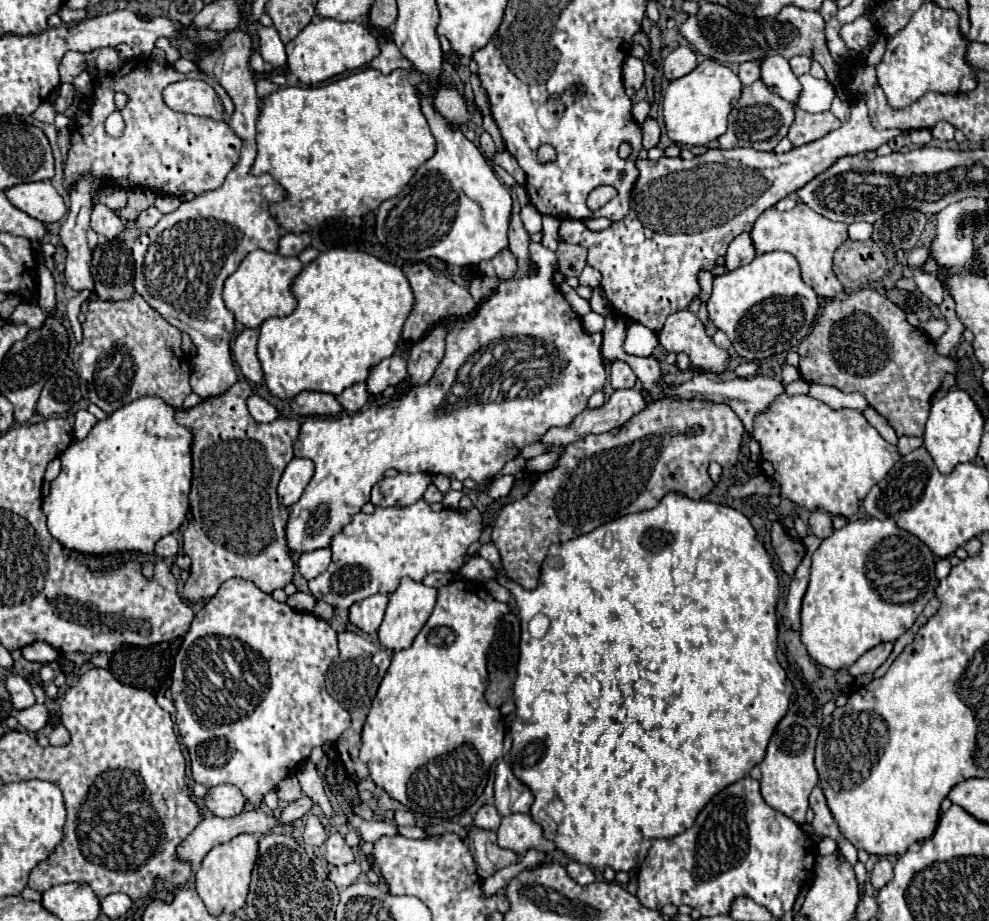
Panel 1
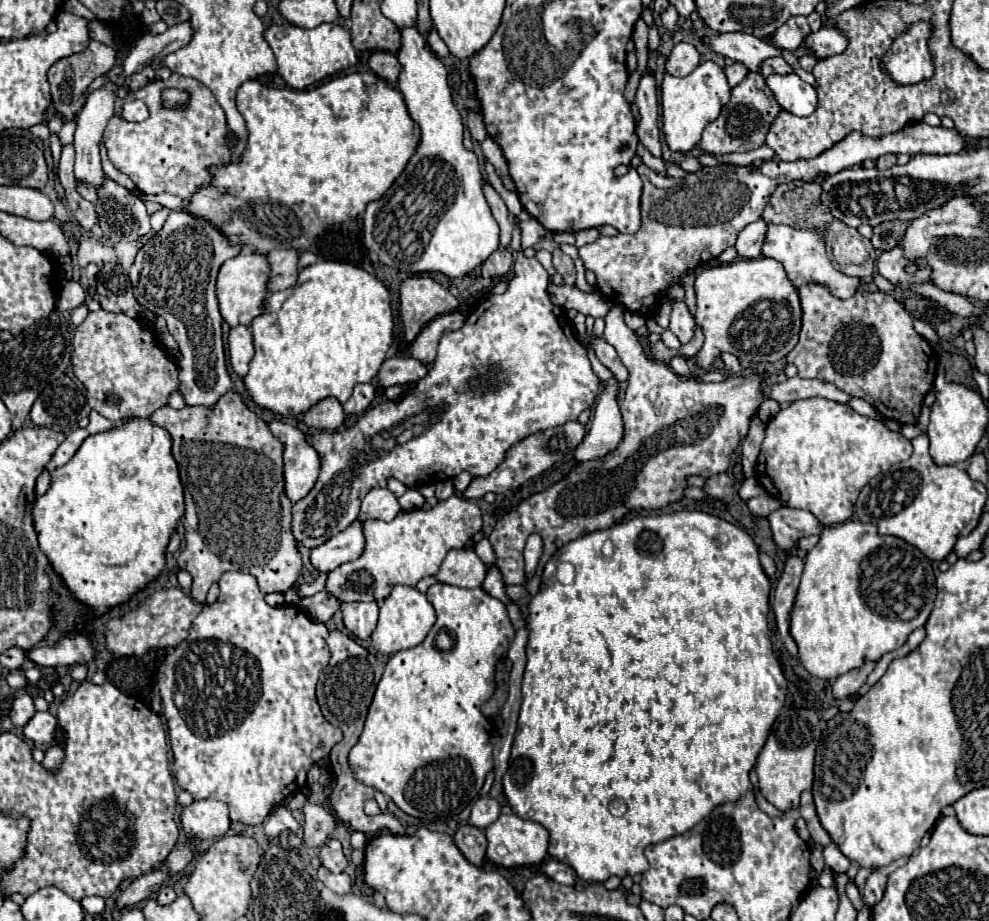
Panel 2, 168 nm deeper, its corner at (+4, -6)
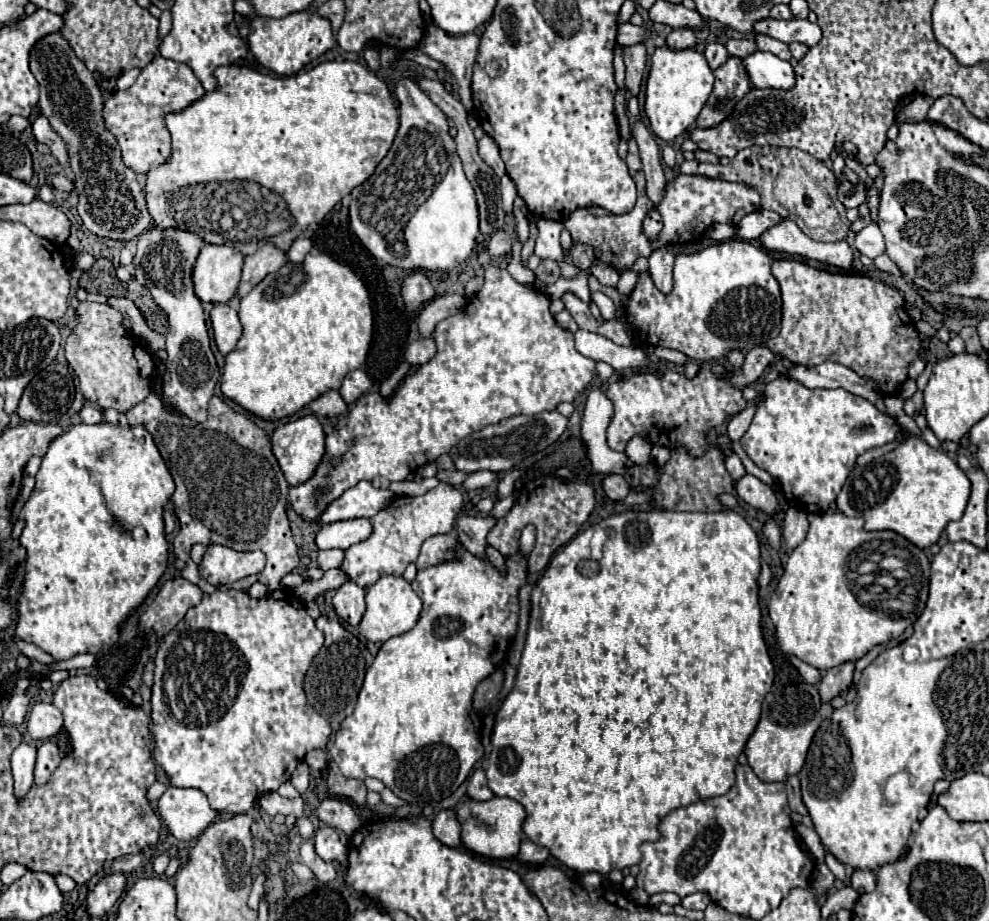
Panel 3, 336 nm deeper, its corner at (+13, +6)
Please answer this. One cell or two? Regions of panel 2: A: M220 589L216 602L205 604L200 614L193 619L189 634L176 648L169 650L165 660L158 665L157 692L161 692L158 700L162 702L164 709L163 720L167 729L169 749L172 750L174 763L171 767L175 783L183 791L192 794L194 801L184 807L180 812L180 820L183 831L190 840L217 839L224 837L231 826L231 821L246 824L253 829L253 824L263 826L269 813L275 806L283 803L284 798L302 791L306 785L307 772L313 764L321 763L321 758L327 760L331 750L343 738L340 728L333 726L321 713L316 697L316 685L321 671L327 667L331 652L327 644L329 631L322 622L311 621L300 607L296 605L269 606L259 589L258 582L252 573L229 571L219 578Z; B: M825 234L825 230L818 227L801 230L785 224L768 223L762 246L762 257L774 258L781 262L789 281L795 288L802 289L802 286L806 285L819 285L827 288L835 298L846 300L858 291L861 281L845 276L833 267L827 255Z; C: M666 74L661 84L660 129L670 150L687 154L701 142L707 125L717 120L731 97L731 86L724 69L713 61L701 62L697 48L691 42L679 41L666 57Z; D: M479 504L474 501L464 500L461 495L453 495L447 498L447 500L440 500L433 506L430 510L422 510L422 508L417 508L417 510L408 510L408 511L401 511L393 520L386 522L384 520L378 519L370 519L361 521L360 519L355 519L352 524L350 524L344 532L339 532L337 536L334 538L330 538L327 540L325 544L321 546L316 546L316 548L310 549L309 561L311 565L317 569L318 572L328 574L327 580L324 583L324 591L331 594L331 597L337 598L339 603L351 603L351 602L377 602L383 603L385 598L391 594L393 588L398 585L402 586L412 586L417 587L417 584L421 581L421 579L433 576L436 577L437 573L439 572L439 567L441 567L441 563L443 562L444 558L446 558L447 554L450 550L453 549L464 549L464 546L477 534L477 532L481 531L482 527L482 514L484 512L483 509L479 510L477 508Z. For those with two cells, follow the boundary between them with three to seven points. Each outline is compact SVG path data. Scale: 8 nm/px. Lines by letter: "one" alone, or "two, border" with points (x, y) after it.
A: two, border (194, 801), (206, 797), (220, 799), (228, 806), (228, 815), (232, 820)
B: one
C: two, border (700, 61), (686, 75), (666, 74)
D: two, border (364, 521), (362, 524), (362, 552), (354, 559), (340, 563), (327, 573)

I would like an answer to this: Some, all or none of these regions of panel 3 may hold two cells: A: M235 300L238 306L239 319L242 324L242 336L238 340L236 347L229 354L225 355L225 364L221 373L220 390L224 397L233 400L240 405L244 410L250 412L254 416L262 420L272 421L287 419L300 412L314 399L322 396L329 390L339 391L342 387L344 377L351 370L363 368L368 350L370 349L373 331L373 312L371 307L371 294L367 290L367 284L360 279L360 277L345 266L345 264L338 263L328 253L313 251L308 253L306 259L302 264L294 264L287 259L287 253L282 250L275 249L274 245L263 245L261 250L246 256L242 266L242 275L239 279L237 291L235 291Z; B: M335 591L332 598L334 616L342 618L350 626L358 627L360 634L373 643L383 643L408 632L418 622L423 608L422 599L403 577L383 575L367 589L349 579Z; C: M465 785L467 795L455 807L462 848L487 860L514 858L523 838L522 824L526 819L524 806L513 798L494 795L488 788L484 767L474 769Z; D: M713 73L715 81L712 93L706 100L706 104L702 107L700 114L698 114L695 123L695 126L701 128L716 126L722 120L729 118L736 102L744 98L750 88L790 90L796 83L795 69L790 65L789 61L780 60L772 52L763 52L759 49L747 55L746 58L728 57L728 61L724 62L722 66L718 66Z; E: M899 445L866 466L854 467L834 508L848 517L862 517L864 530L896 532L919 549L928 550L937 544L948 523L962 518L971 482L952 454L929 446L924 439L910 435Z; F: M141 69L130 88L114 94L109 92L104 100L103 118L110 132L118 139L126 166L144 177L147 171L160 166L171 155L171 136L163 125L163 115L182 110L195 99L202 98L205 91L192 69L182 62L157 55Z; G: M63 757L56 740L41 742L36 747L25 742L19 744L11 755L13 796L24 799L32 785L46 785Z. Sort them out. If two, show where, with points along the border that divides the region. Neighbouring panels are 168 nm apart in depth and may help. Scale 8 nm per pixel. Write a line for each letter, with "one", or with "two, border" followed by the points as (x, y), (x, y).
A: two, border (288, 260), (278, 269), (267, 273), (238, 302)
B: two, border (365, 589), (365, 610), (358, 626)
C: two, border (467, 795), (481, 801), (489, 799), (494, 795)
D: two, border (741, 59), (741, 64), (753, 86)
E: one
F: one
G: two, border (36, 746), (34, 765), (33, 784)

